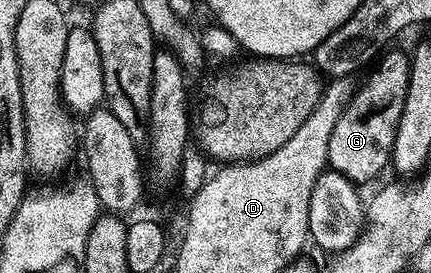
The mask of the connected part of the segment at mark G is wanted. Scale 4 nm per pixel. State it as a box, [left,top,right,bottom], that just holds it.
[328,52,410,186]

